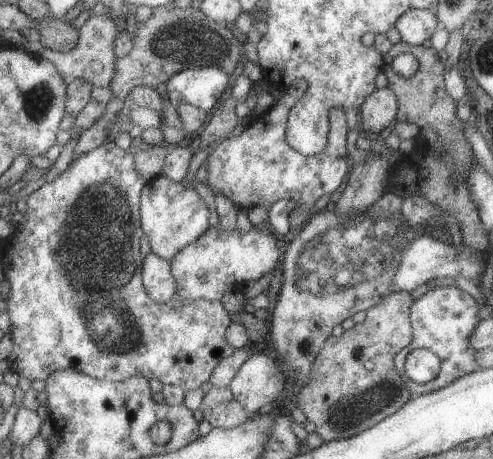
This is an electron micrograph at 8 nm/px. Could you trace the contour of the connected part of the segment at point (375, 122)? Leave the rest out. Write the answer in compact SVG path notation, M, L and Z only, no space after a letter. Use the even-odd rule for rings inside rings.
M389 87L374 90L360 107L362 128L369 137L378 137L397 120L398 100Z

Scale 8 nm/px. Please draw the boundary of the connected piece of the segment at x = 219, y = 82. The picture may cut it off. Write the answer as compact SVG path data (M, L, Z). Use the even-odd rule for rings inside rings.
M218 66L190 68L170 76L166 88L172 105L190 104L207 113L228 88L229 79L230 74Z

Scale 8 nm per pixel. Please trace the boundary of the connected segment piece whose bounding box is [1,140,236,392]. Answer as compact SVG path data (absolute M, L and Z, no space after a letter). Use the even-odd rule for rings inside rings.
M110 140L88 153L76 155L75 161L60 174L53 182L33 192L23 206L25 221L18 227L18 231L3 241L1 250L1 264L5 276L10 282L11 293L8 300L8 309L12 314L14 331L14 352L9 359L9 367L13 372L29 379L31 382L48 378L58 370L77 369L91 378L108 381L124 381L136 376L144 376L146 380L158 379L163 385L179 386L184 392L200 389L202 384L209 382L216 366L232 356L236 348L228 344L227 331L231 326L230 313L226 311L222 301L207 299L188 300L174 298L166 304L154 302L142 286L142 254L140 254L140 240L142 228L140 226L140 192L146 187L144 178L136 172L134 151L123 150L114 141Z

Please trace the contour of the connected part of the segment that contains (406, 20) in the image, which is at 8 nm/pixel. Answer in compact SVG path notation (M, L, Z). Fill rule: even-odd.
M414 9L400 16L395 25L400 33L402 43L409 46L420 46L441 27L433 11Z

